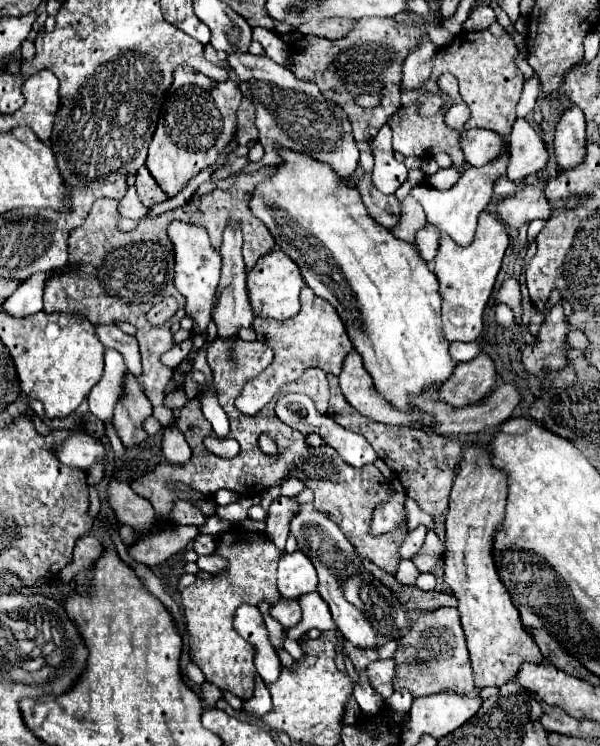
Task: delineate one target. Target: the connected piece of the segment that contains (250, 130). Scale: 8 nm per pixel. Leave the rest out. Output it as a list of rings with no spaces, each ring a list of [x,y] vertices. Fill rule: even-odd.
[[[243,102],[239,108],[239,130],[237,130],[237,142],[239,146],[247,146],[249,142],[258,140],[257,128],[255,128],[255,114],[249,102]]]

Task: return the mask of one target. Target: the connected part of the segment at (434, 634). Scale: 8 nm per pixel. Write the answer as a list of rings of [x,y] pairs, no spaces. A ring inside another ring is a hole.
[[[441,608],[421,614],[401,638],[393,658],[397,660],[395,688],[407,688],[413,696],[427,696],[441,690],[455,690],[461,694],[475,692],[471,660],[457,608]]]

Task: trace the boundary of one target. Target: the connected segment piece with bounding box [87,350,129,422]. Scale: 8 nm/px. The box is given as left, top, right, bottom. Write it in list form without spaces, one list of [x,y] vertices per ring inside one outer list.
[[[105,350],[105,374],[87,396],[89,410],[99,420],[107,422],[113,417],[115,404],[123,396],[127,374],[129,370],[123,356],[117,350]]]

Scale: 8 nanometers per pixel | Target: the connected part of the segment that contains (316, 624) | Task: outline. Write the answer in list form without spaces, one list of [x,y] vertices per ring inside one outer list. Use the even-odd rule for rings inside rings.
[[[309,592],[305,596],[299,598],[299,604],[303,608],[303,618],[297,626],[291,628],[291,632],[287,634],[291,640],[297,640],[301,634],[317,628],[321,632],[327,632],[327,630],[333,630],[335,624],[331,620],[331,612],[329,612],[329,606],[321,600],[319,592]]]

